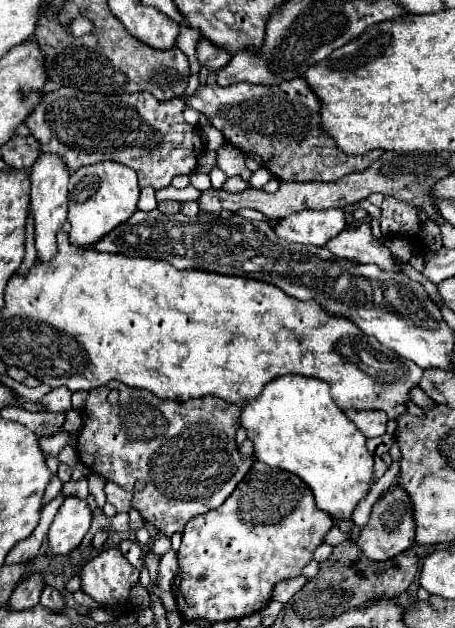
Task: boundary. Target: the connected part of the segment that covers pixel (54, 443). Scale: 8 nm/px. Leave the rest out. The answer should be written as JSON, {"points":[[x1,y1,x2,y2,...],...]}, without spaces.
{"points":[[60,432,58,436,54,436,54,438,46,438,46,440,40,440,40,442,42,442,40,448,42,448,48,456,58,456,58,452,60,452,64,446,70,444,66,432]]}

